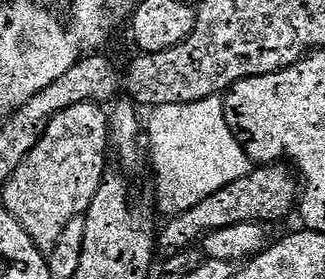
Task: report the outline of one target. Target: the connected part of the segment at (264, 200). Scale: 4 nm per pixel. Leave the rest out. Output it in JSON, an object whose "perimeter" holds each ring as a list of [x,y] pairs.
{"perimeter":[[[281,162],[269,165],[255,166],[250,172],[224,186],[219,192],[201,201],[200,204],[189,204],[179,213],[175,219],[166,223],[166,228],[161,228],[156,239],[156,247],[159,252],[166,251],[167,256],[175,255],[195,246],[210,231],[222,229],[228,225],[240,225],[240,221],[252,221],[273,225],[277,219],[282,219],[290,210],[295,210],[300,199],[300,179],[289,166]]]}

